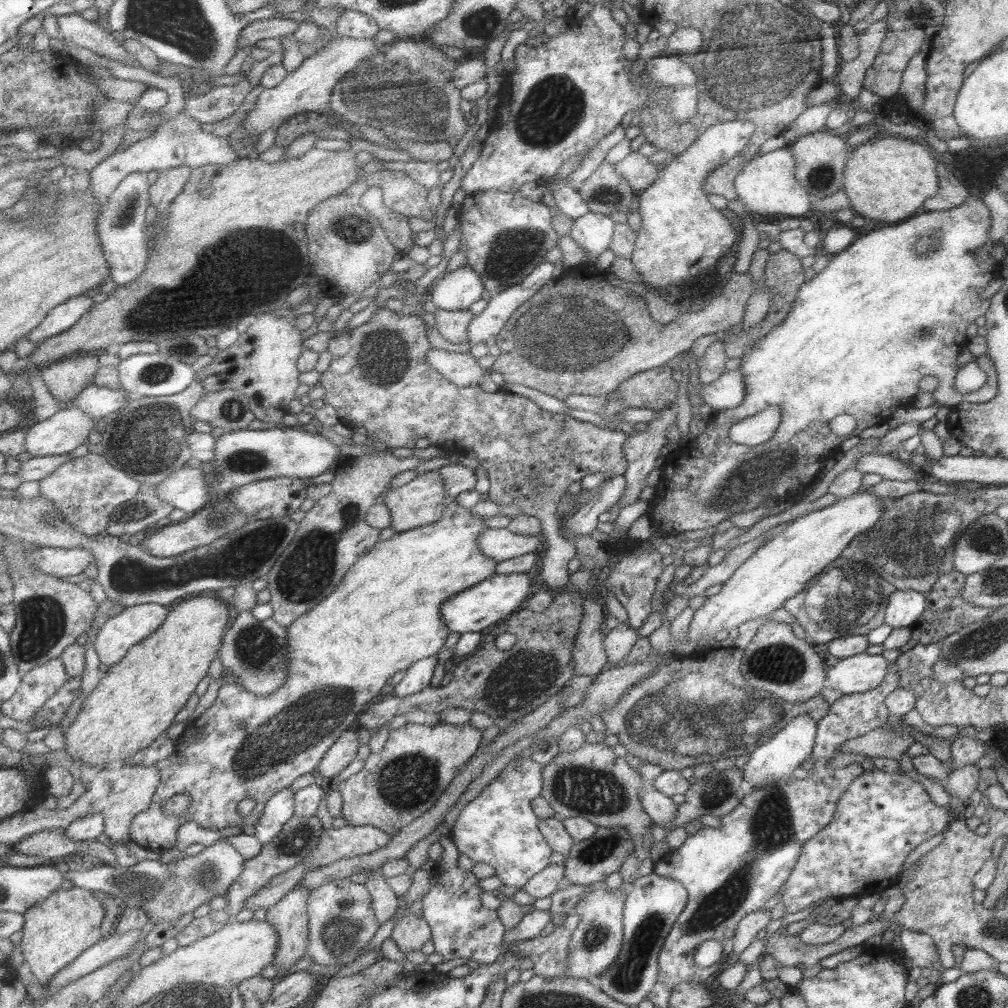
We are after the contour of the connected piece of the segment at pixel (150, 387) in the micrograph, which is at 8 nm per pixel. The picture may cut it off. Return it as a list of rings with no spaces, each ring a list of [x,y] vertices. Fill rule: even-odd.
[[[160,353],[130,356],[125,361],[121,361],[118,368],[123,388],[131,392],[131,400],[147,396],[172,396],[185,391],[185,388],[194,380],[191,365],[177,360],[174,356]]]

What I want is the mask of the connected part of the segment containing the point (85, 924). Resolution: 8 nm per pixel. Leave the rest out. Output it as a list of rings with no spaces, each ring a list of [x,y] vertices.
[[[80,887],[57,890],[50,898],[24,912],[26,923],[22,930],[20,946],[25,962],[34,980],[49,982],[57,973],[72,965],[85,950],[92,949],[105,938],[102,924],[105,920],[103,904],[93,896],[93,891]]]

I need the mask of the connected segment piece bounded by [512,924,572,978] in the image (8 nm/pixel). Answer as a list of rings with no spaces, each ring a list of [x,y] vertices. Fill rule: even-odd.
[[[557,924],[547,936],[515,941],[512,949],[521,960],[529,959],[533,963],[533,975],[557,978],[567,971],[567,947],[571,935],[572,931]]]

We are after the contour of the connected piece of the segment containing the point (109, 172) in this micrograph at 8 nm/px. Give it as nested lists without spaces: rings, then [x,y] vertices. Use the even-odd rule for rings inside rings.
[[[182,112],[179,116],[168,119],[165,124],[157,126],[153,135],[132,144],[123,151],[112,153],[92,170],[92,181],[89,188],[92,196],[98,202],[105,202],[115,192],[121,181],[132,172],[143,171],[151,174],[154,170],[162,172],[170,168],[175,169],[184,166],[194,169],[204,164],[227,166],[241,158],[235,151],[231,150],[231,146],[227,144],[224,138],[219,138],[207,130],[203,131],[201,125]]]

